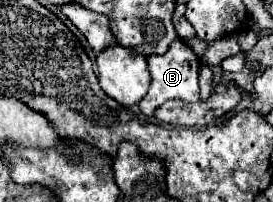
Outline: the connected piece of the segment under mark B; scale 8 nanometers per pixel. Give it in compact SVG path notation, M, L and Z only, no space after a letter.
M175 39L167 53L163 55L149 55L147 57L149 63L149 71L151 71L151 87L147 91L147 95L139 101L139 109L143 115L151 117L155 115L155 111L169 99L181 99L187 103L193 103L199 99L199 57L197 53L183 41L183 39Z

